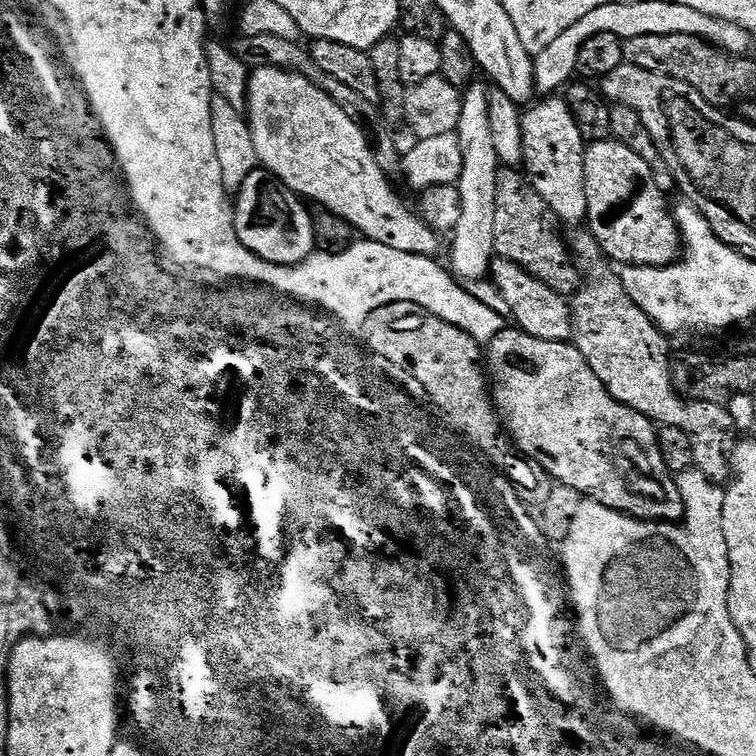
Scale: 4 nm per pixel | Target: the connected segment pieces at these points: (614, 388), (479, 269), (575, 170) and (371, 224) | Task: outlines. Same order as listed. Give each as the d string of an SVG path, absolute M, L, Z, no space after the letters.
M581 230L569 235L566 243L581 265L588 264L582 268L582 283L570 303L574 343L590 370L598 374L602 386L618 402L638 410L638 414L657 426L678 426L678 430L684 431L694 446L695 471L707 480L727 481L738 443L734 418L730 418L727 407L685 399L676 391L672 384L674 360L668 357L669 337L625 294L617 269L605 262L602 246L598 246L592 233Z
M473 82L462 92L462 118L455 133L462 146L462 174L458 185L462 194L462 215L458 226L450 234L452 240L451 271L460 282L475 282L489 275L494 259L494 206L498 194L498 174L502 167L498 150L494 150L494 137L490 131L490 91L487 83Z
M544 98L541 100L544 100L541 104L533 103L523 113L524 163L522 168L532 189L546 202L548 211L556 217L557 221L564 223L565 220L568 224L576 224L580 220L581 223L588 215L586 174L584 173L586 141L582 138L582 134L578 134L578 126L574 126L574 118L568 109L567 99Z
M255 69L248 78L246 119L250 126L250 134L254 134L254 150L258 150L258 158L260 159L263 171L271 172L272 175L275 176L276 179L281 180L291 192L296 193L297 196L303 198L305 201L311 202L311 200L313 200L314 203L320 204L316 206L319 206L321 209L333 212L338 218L350 222L350 226L356 229L357 233L365 240L373 240L374 242L381 243L393 250L402 250L403 253L407 254L429 256L433 258L440 256L438 254L440 252L441 237L426 221L421 220L413 209L411 212L411 210L400 201L399 194L392 189L392 186L394 186L393 181L378 168L378 164L375 162L375 151L373 145L371 143L368 145L368 140L364 137L364 128L361 127L357 121L351 119L349 115L338 106L337 102L334 102L333 98L330 98L328 94L324 93L321 88L314 84L314 82L310 82L308 78L300 73L289 72L286 69Z

